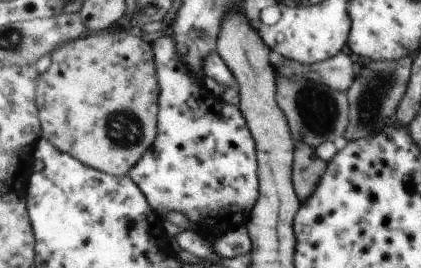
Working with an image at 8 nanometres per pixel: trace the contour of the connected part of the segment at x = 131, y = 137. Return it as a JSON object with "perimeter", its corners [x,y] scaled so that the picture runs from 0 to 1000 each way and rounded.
{"perimeter":[[[299,116],[214,123],[133,179],[121,198],[119,250],[95,280],[88,388],[102,463],[100,507],[219,627],[299,657],[371,522],[375,358],[380,328],[356,160]]]}

